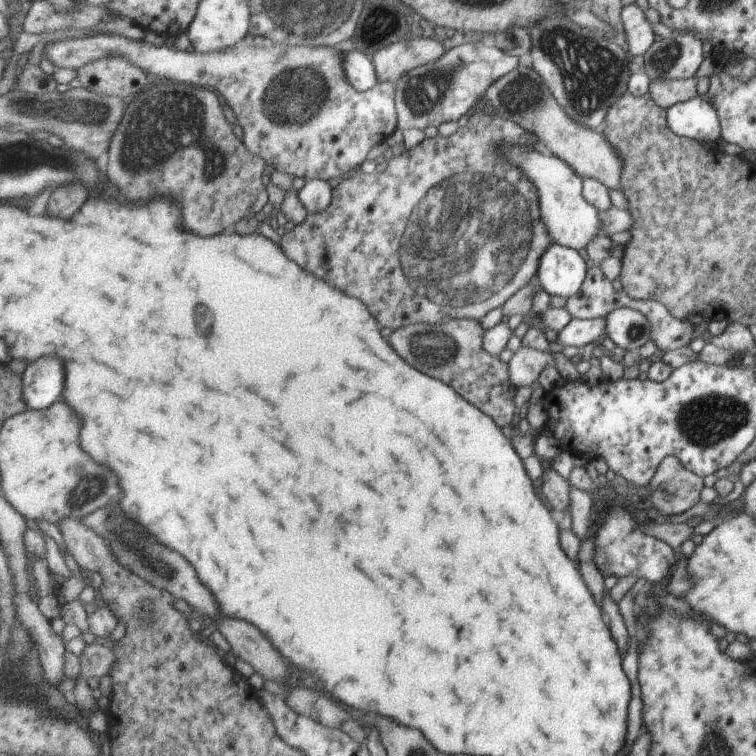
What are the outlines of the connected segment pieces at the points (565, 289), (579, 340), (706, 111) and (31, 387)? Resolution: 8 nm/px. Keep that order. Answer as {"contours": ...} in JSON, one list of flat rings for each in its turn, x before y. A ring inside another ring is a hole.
{"contours":[[[553,241,545,248,537,264,536,282,550,296,576,296,585,278,587,266,576,250]],[[605,317,594,319,571,319,565,328,561,328,556,338,548,343,547,352,561,352,568,346,582,347,599,338,605,332]],[[695,97,669,106,667,110,667,124,677,136,685,137,694,142,713,142,715,146,727,155,741,155,744,150,735,144,724,142,716,144,720,137,719,121,715,110,709,106,707,100]],[[43,356,43,358,37,358,31,366,27,366,22,381,23,400,29,404,29,410,45,410,55,402,59,402,65,390,65,378,67,378,65,362,57,356]]]}

